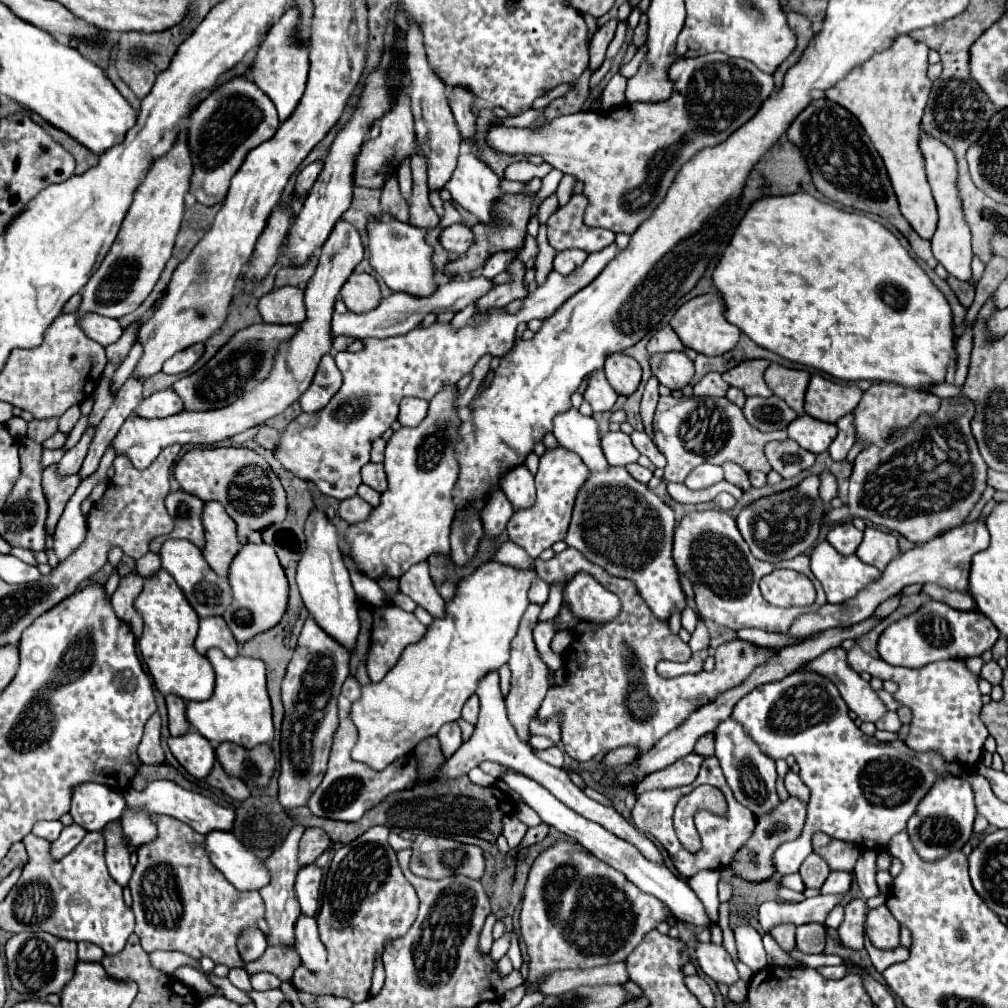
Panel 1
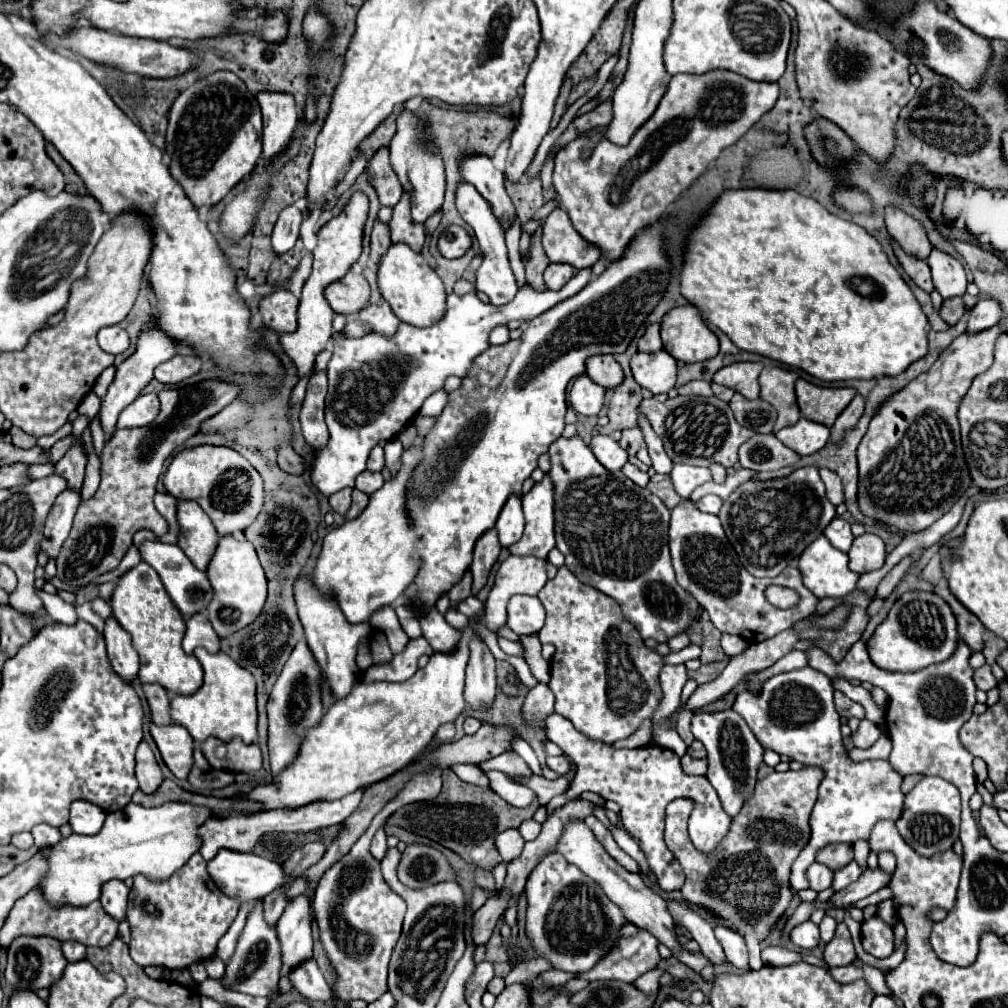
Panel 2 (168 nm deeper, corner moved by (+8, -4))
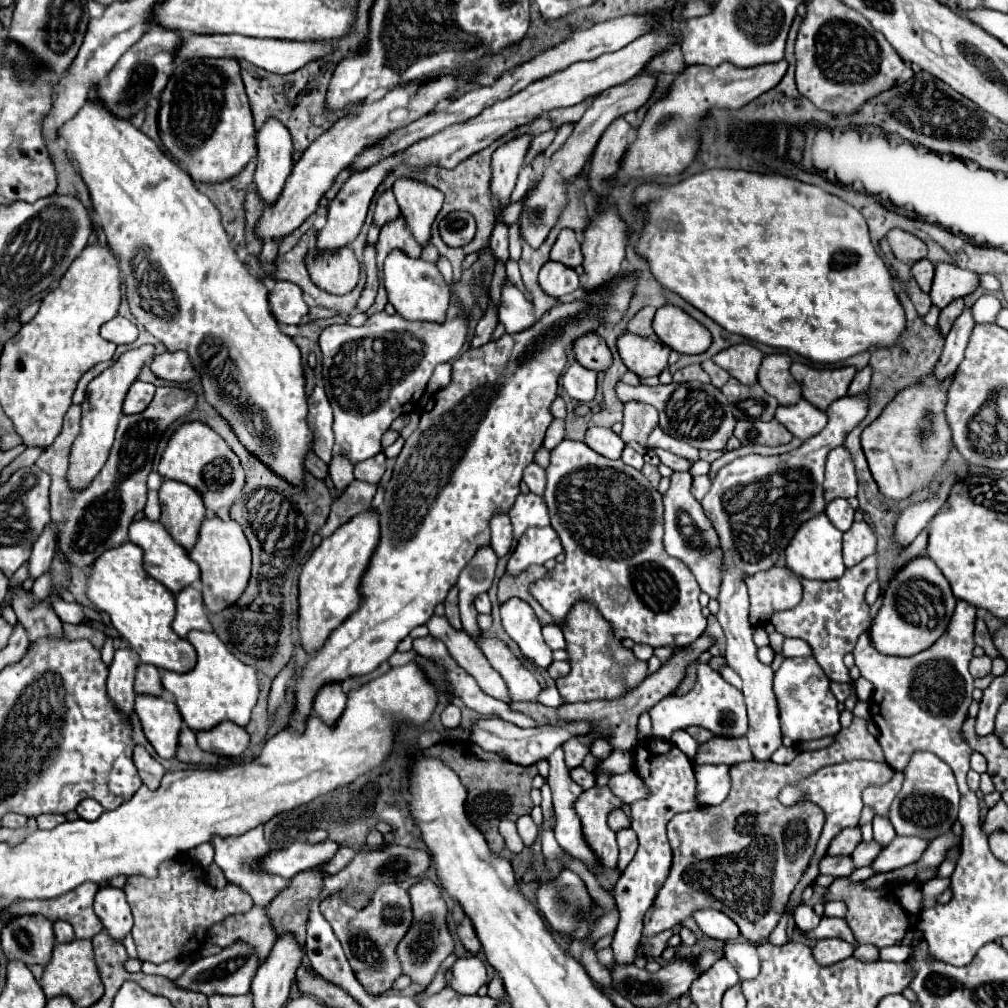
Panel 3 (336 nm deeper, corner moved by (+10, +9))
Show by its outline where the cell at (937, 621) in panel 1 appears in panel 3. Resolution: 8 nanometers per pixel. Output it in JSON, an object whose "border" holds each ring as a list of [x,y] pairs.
{"border":[[[915,557],[909,561],[889,583],[883,607],[879,609],[869,635],[877,651],[885,655],[901,655],[911,657],[929,649],[947,629],[949,619],[953,615],[957,599],[949,589],[949,581],[945,575],[929,561],[929,557]]]}

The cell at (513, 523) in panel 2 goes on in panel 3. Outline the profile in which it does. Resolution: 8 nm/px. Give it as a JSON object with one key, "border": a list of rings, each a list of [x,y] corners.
{"border":[[[497,515],[491,521],[491,549],[497,557],[503,557],[511,551],[513,545],[513,531],[511,531],[509,515]]]}

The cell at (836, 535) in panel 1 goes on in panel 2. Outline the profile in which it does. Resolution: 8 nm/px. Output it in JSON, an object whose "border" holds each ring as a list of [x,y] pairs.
{"border":[[[833,518],[831,524],[825,528],[823,536],[831,542],[831,546],[835,546],[841,552],[849,552],[851,544],[853,544],[853,534],[849,528],[849,522],[843,518]]]}

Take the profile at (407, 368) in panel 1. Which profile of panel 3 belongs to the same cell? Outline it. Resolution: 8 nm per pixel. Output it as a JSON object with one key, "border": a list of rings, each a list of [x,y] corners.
{"border":[[[451,303],[447,321],[441,325],[425,323],[425,321],[405,321],[399,315],[387,315],[385,311],[381,311],[371,315],[367,323],[361,327],[351,327],[351,325],[327,327],[321,333],[319,345],[323,351],[323,373],[327,373],[325,393],[335,413],[333,455],[341,453],[341,455],[347,455],[353,463],[359,463],[381,453],[383,433],[389,429],[393,419],[405,413],[413,413],[417,409],[433,369],[439,363],[453,361],[463,351],[463,345],[467,343],[467,331],[469,331],[469,319],[463,313],[461,303]]]}

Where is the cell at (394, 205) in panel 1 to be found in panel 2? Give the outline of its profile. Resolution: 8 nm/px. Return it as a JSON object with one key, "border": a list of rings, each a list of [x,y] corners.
{"border":[[[379,218],[375,220],[373,232],[371,232],[371,262],[377,264],[381,254],[387,250],[387,246],[391,244],[391,230],[387,222],[381,222]]]}

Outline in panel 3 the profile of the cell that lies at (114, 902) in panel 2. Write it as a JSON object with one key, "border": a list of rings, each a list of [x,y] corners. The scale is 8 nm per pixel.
{"border":[[[101,887],[95,895],[95,915],[113,941],[123,941],[131,933],[133,917],[121,889]]]}

